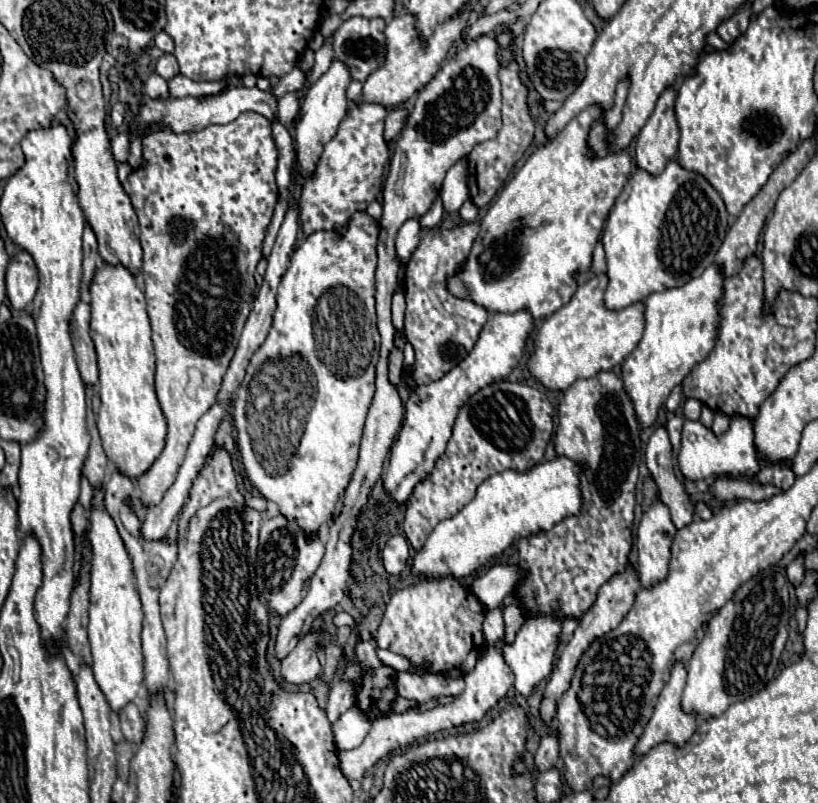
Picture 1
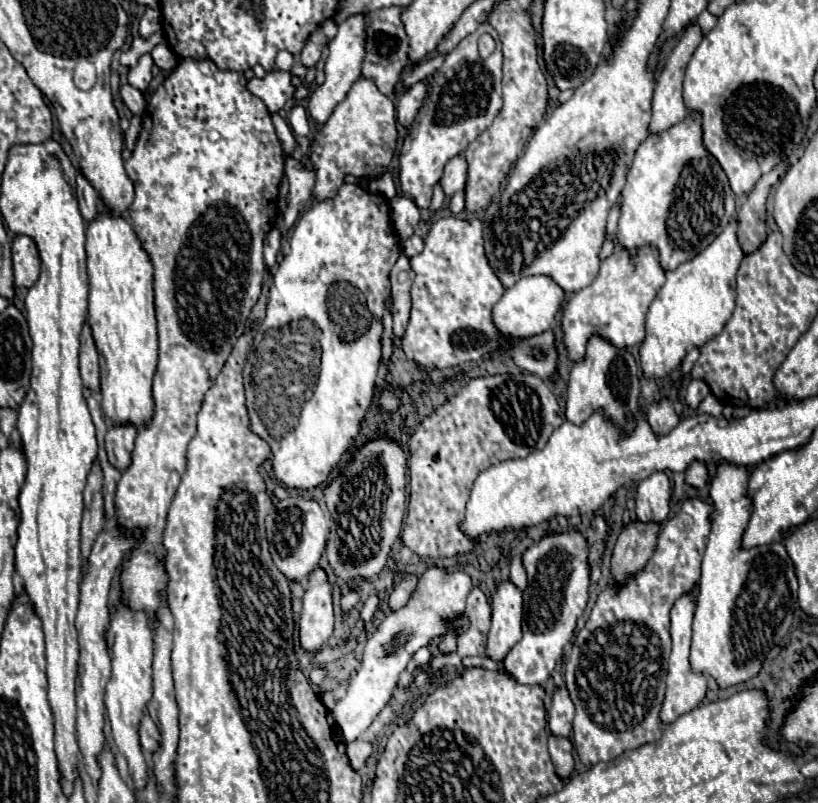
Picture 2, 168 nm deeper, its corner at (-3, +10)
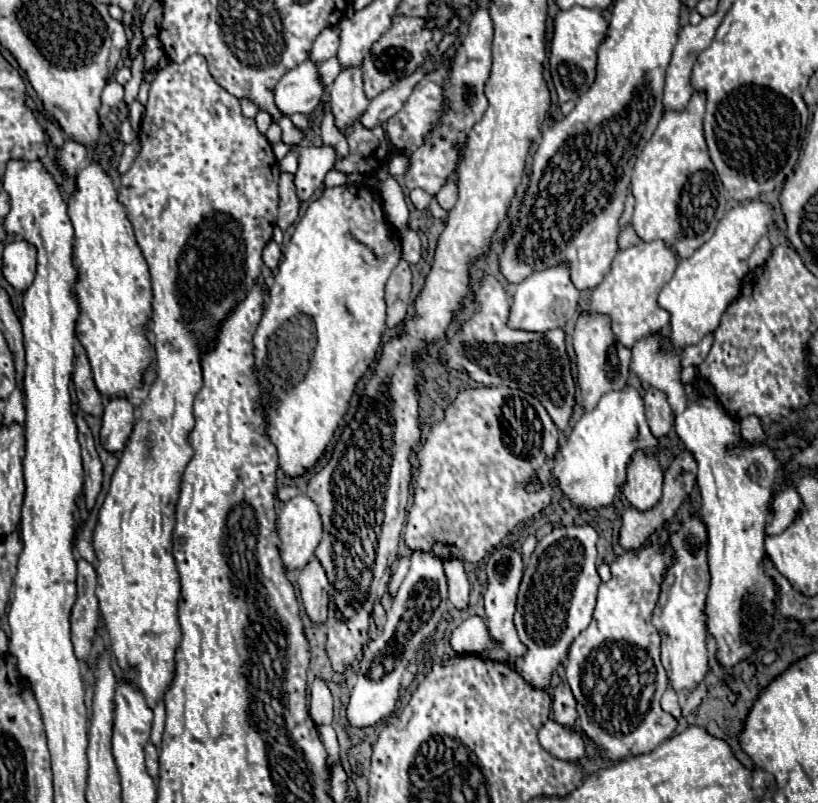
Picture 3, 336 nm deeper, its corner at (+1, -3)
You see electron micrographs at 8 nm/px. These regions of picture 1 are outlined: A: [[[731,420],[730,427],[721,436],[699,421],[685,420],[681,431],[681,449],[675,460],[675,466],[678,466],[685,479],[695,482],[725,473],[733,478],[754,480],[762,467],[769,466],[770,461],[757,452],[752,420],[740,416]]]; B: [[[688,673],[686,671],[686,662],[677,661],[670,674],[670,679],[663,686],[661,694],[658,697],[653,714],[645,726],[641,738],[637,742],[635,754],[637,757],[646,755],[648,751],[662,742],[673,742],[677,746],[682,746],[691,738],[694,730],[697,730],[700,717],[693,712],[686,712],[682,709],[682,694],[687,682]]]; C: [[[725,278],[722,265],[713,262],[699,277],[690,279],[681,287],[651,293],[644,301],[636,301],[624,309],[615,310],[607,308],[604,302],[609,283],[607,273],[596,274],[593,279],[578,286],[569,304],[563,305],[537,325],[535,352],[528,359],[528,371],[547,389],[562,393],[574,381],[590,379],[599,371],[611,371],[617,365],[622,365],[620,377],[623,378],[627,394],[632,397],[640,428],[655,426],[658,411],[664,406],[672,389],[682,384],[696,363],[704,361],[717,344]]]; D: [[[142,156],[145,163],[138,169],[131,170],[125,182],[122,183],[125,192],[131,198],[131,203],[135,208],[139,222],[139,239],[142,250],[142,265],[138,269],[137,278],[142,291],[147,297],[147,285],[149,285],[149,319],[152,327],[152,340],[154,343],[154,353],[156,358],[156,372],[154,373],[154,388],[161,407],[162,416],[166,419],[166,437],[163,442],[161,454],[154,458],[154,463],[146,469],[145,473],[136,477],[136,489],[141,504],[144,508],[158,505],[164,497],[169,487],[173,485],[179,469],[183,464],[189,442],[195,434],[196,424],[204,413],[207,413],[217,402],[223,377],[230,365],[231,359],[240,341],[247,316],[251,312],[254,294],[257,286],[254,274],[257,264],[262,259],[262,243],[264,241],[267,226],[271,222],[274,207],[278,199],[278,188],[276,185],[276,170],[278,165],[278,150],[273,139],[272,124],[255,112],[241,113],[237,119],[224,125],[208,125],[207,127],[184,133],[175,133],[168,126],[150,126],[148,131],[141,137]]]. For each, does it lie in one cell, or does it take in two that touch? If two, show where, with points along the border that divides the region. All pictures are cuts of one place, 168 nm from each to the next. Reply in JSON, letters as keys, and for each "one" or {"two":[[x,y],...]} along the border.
{"A":"one","B":"one","C":{"two":[[644,301],[645,322],[641,338],[622,361],[622,364]]},"D":"one"}

